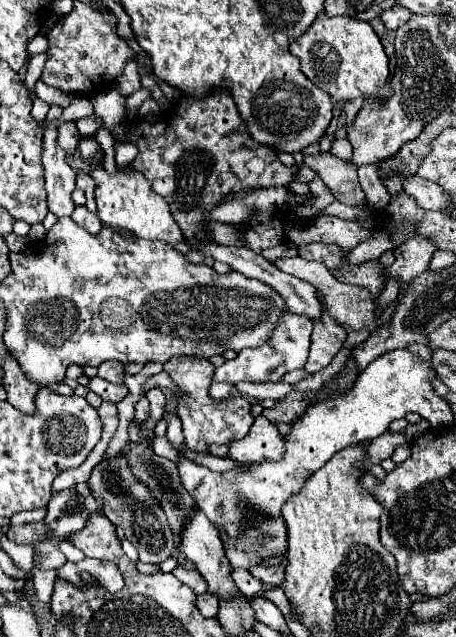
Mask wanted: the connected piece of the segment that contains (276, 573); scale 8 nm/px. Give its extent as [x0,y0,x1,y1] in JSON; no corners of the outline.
[249,562,285,586]

